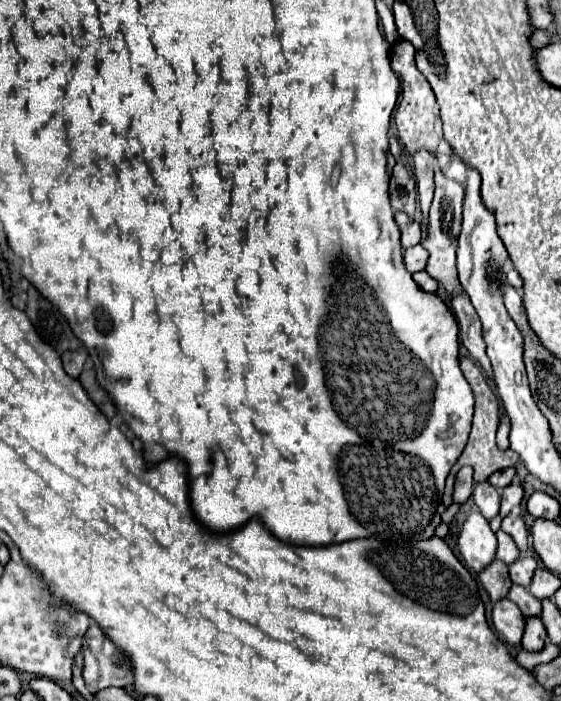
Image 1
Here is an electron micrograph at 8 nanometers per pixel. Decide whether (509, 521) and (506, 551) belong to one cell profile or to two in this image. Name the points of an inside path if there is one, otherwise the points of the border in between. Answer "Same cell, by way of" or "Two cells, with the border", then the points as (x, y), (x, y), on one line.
Two cells, with the border (501, 529), (503, 530), (503, 532), (506, 532), (509, 536), (511, 536), (511, 538), (515, 541), (517, 548), (520, 550), (520, 555)

